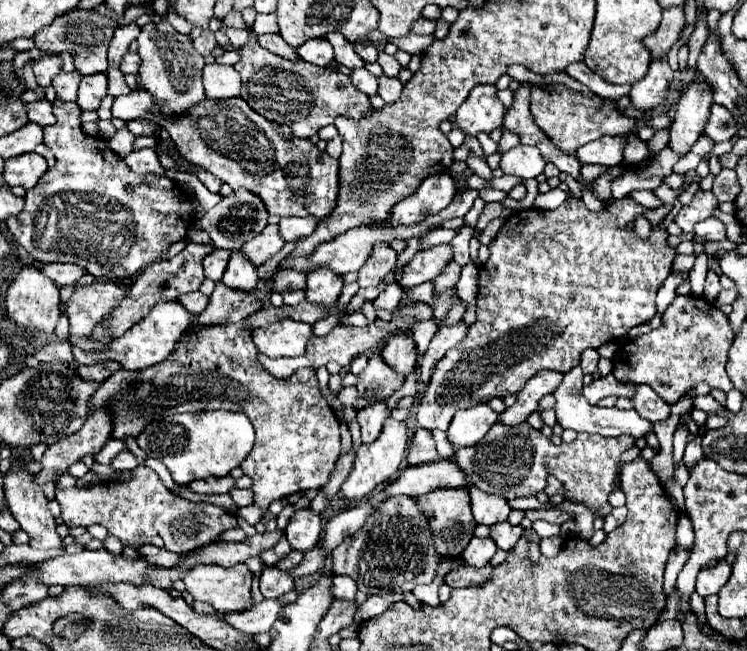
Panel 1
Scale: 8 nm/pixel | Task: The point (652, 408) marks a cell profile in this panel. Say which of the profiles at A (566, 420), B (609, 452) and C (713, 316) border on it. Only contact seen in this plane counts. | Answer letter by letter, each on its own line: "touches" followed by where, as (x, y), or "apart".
A: touches (642, 417)
B: apart
C: touches (651, 388)

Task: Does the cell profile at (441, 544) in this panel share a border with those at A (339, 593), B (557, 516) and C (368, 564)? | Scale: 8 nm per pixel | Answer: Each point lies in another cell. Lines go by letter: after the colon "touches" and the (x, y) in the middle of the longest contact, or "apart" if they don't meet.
A: apart
B: apart
C: touches (428, 527)

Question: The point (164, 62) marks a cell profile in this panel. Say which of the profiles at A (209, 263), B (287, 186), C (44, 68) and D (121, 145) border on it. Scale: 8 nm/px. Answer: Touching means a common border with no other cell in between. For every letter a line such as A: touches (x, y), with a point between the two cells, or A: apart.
A: apart
B: touches (180, 114)
C: apart
D: apart

